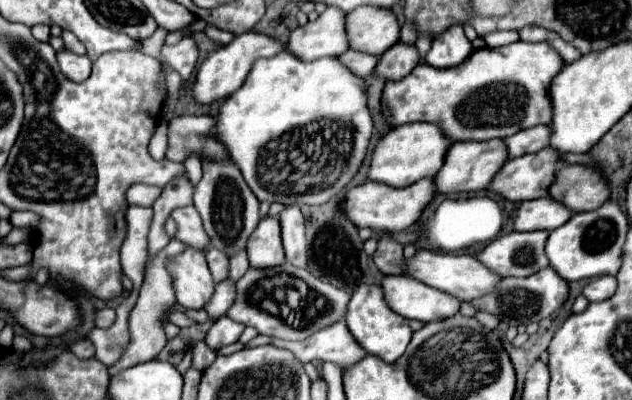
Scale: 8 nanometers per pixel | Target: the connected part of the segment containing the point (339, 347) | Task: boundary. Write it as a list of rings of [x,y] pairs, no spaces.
[[[345,321],[333,323],[303,341],[283,341],[277,337],[271,337],[271,343],[293,351],[297,359],[301,359],[303,363],[321,359],[321,361],[337,363],[343,371],[351,369],[355,363],[361,361],[361,357],[367,355],[363,347],[349,333]]]

